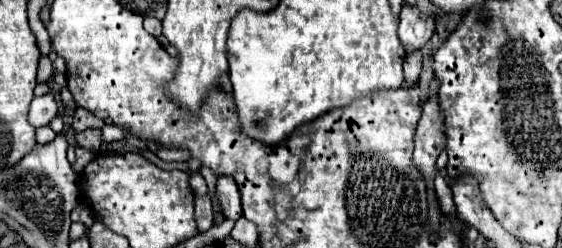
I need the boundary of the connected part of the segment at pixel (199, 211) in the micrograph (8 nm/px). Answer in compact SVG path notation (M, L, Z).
M207 195L195 199L195 221L199 231L207 231L213 227L213 211L211 211L211 199Z

